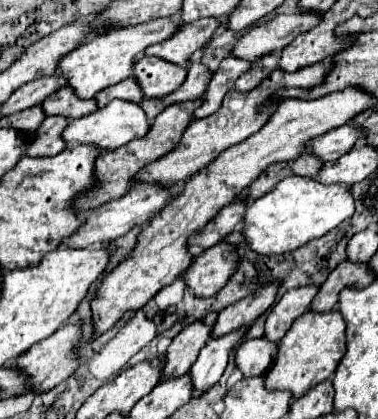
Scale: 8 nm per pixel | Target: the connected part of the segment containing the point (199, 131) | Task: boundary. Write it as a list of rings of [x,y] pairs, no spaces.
[[[327,57],[323,63],[317,63],[313,67],[303,67],[301,71],[295,71],[295,73],[285,73],[281,69],[275,69],[269,77],[265,77],[255,89],[251,89],[247,93],[229,91],[223,99],[221,109],[205,119],[197,119],[197,121],[189,123],[189,127],[185,129],[185,135],[181,137],[181,147],[177,147],[177,151],[169,151],[169,155],[163,155],[161,159],[157,159],[157,163],[149,163],[149,167],[145,167],[145,171],[141,171],[141,175],[137,177],[137,183],[157,183],[163,187],[175,187],[177,183],[185,181],[187,177],[191,177],[199,169],[207,167],[221,151],[225,151],[231,145],[241,143],[245,137],[251,137],[253,133],[257,133],[257,129],[261,129],[267,123],[271,111],[275,111],[277,105],[273,105],[273,107],[267,105],[261,111],[257,107],[269,95],[273,95],[273,91],[285,89],[285,87],[309,89],[315,83],[319,85],[325,79],[325,73],[329,71],[329,67],[331,67],[331,63]]]

